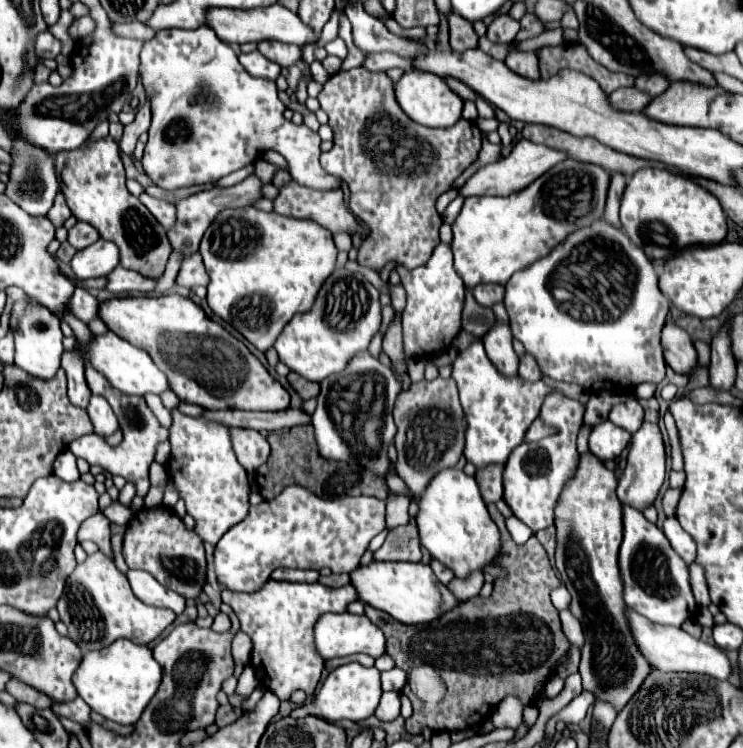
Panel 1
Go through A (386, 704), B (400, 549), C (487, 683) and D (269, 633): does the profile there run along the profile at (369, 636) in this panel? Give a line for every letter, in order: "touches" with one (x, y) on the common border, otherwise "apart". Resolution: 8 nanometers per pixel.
A: apart
B: apart
C: touches (379, 628)
D: touches (313, 632)

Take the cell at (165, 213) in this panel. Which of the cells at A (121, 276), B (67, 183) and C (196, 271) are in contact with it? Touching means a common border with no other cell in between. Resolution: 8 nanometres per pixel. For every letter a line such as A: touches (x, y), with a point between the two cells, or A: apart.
A: apart
B: touches (152, 214)
C: apart

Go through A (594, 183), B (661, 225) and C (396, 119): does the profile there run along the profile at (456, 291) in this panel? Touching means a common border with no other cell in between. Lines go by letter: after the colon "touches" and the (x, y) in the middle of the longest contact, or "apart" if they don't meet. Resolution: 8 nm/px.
A: touches (456, 268)
B: apart
C: touches (423, 263)

